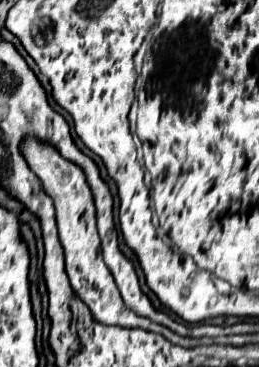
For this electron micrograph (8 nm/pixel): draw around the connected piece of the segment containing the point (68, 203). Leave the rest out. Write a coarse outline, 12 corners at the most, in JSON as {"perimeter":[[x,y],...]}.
{"perimeter":[[35,136],[19,148],[55,190],[59,240],[75,294],[95,320],[183,336],[123,306],[101,254],[85,172]]}

